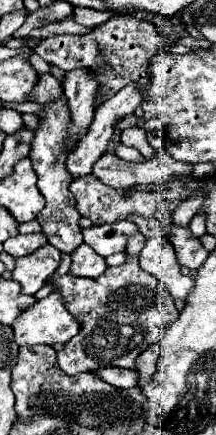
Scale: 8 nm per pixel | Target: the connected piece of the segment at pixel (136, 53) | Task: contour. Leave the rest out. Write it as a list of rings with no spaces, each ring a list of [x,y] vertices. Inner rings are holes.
[[[111,17],[103,25],[95,27],[87,35],[53,35],[35,45],[35,53],[43,57],[47,63],[57,65],[61,71],[69,73],[73,69],[87,69],[97,81],[99,95],[95,97],[95,105],[103,103],[103,99],[113,97],[127,83],[137,83],[137,87],[145,87],[149,81],[147,61],[158,52],[162,39],[155,25],[147,19],[139,17]]]

